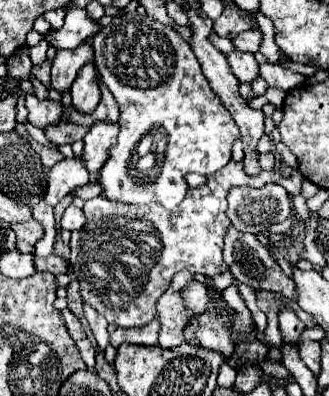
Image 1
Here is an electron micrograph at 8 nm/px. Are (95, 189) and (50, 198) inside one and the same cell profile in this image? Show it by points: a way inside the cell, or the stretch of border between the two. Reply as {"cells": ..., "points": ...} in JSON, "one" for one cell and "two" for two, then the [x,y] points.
{"cells":"two","points":[[71,194],[71,192],[75,188],[80,188],[84,185],[87,185],[89,182]]}

